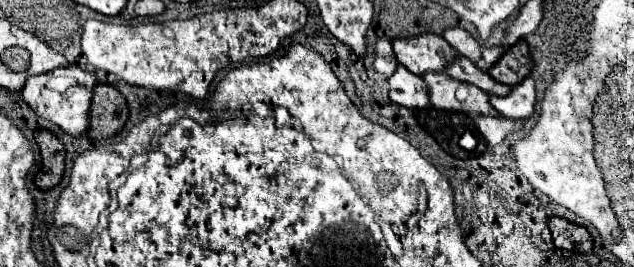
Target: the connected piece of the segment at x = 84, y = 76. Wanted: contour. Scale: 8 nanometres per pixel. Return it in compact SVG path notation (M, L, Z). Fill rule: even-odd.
M59 67L51 73L45 73L45 75L35 75L35 77L29 77L21 95L25 99L25 103L43 119L49 119L53 123L57 123L65 133L73 135L73 137L79 137L87 131L89 127L89 107L91 107L91 95L93 95L93 87L95 87L97 79L95 75L79 69L79 67ZM55 75L69 75L69 77L75 77L77 79L77 87L69 87L65 93L55 93L47 87L47 81Z

